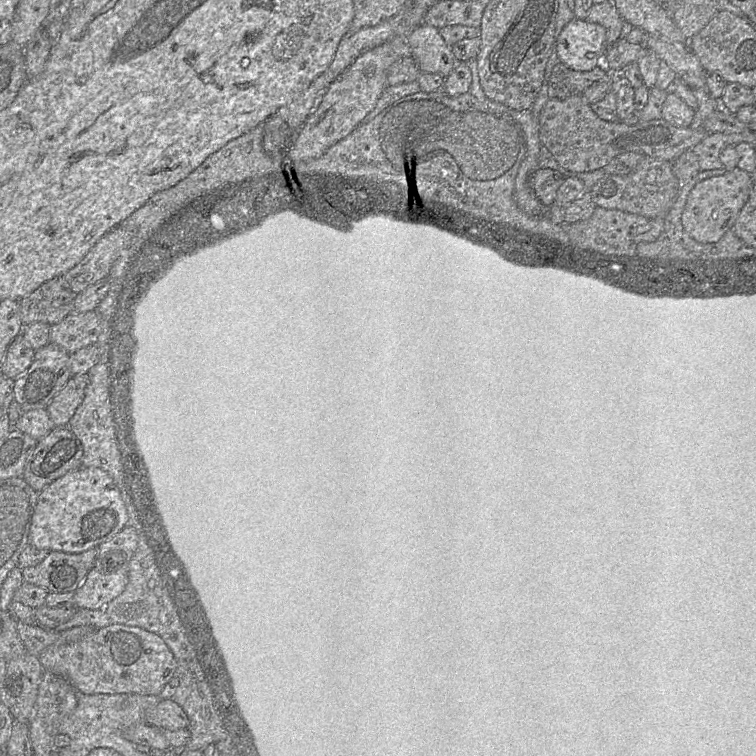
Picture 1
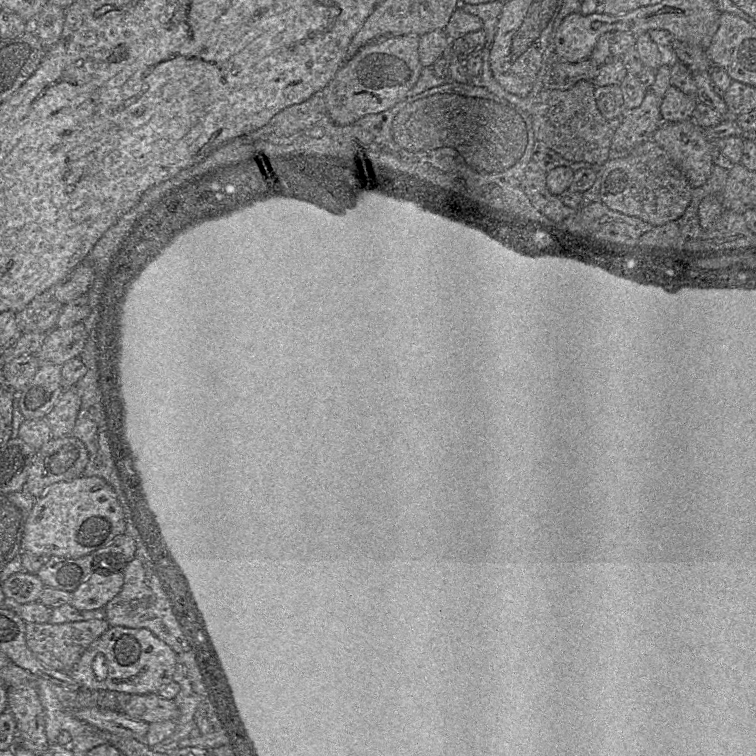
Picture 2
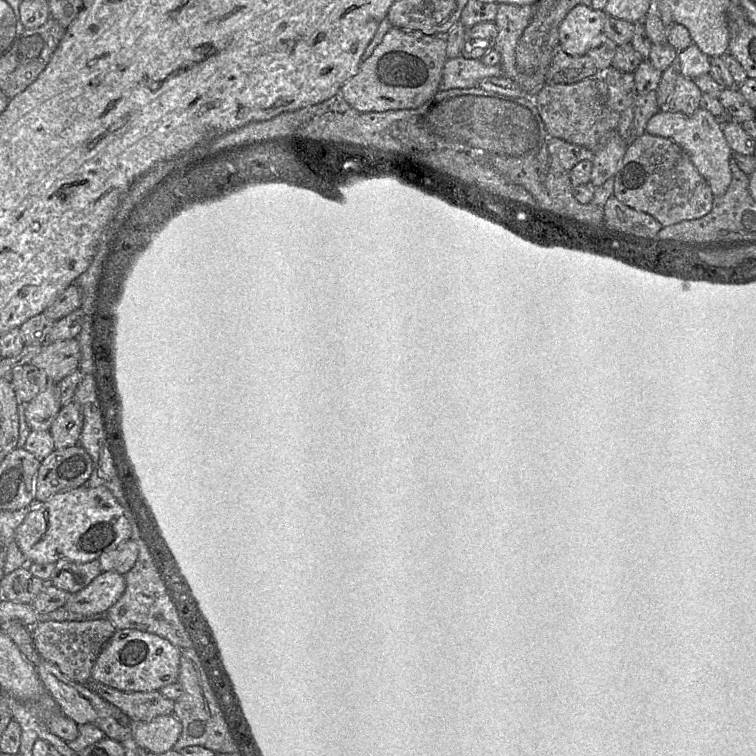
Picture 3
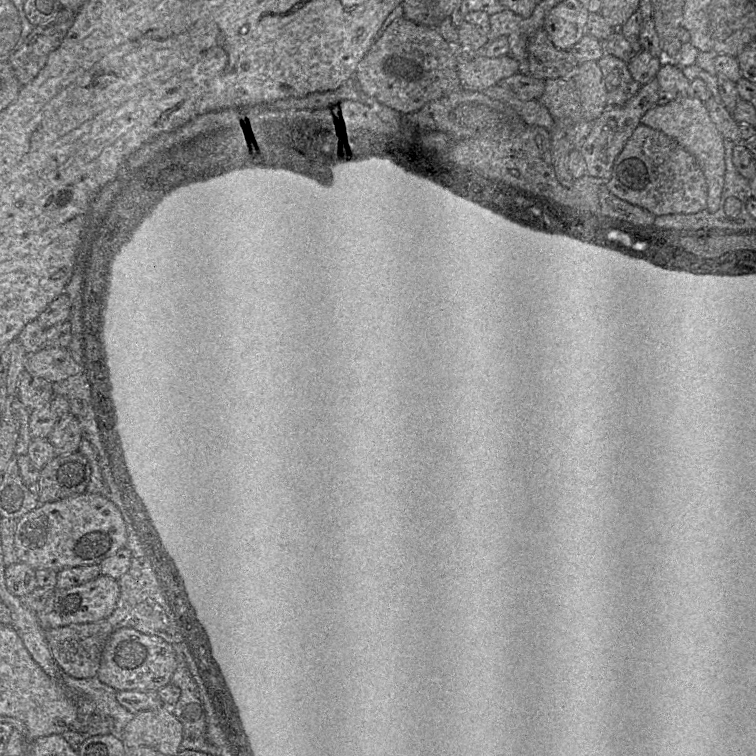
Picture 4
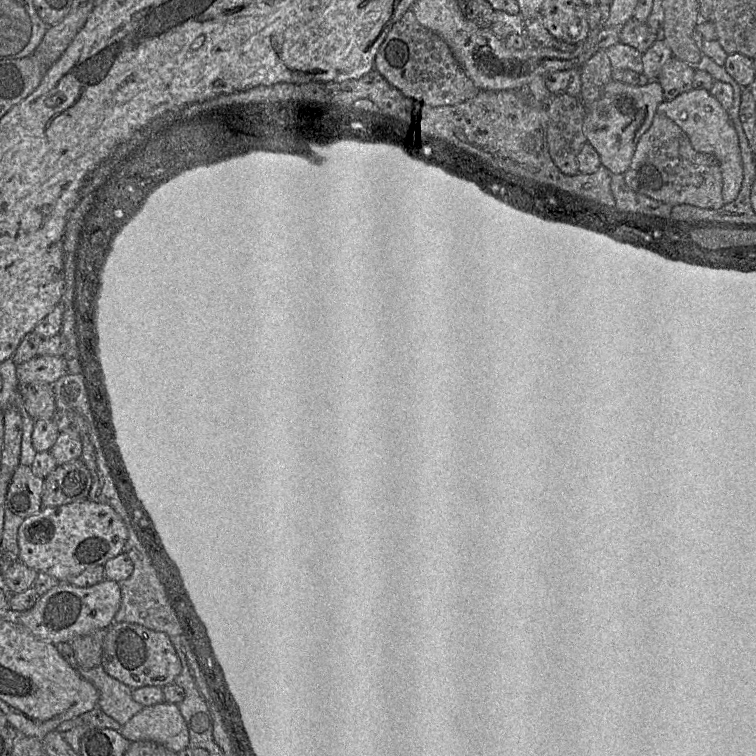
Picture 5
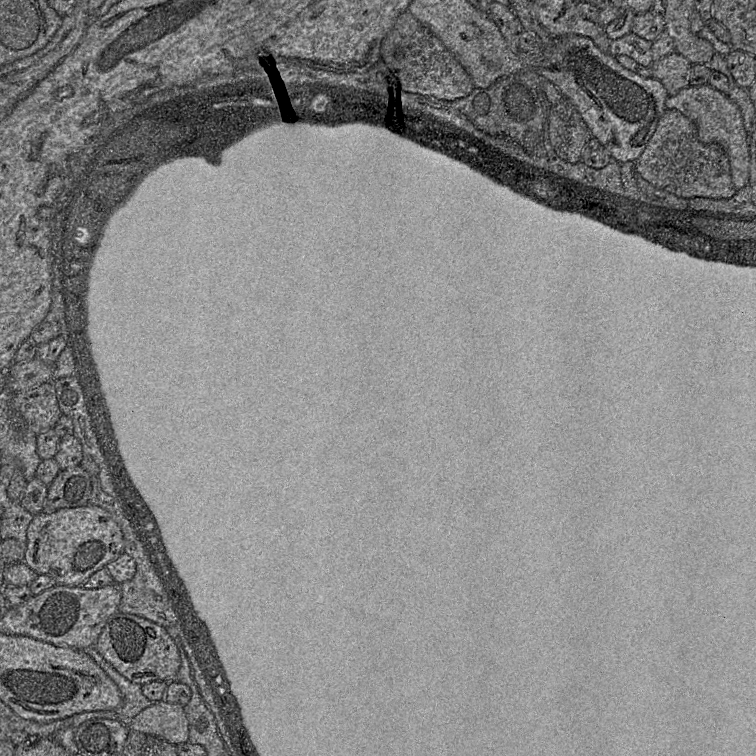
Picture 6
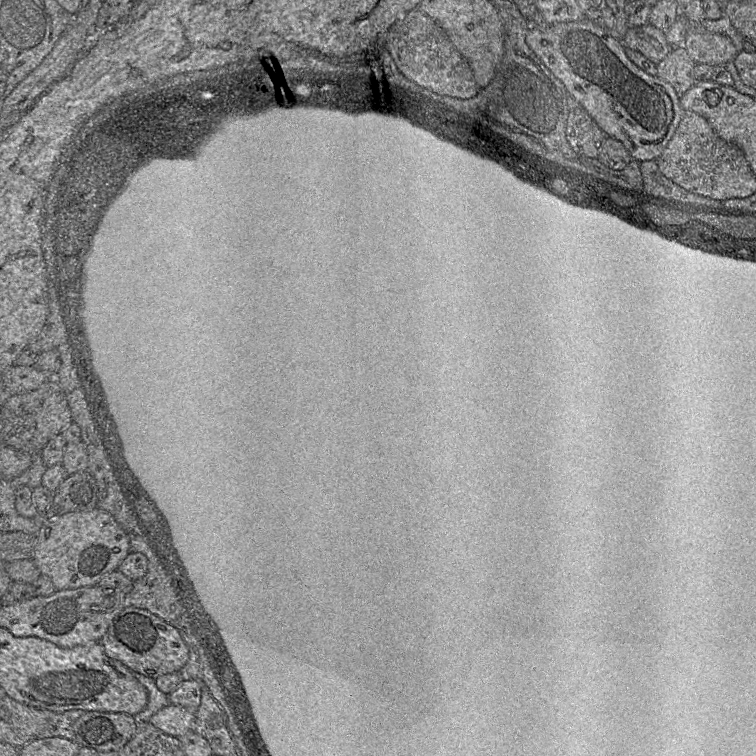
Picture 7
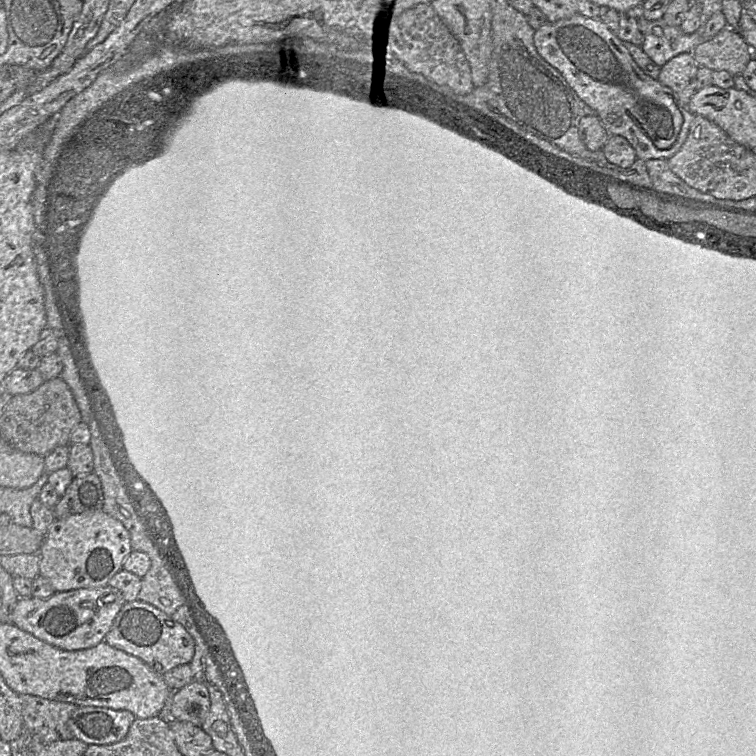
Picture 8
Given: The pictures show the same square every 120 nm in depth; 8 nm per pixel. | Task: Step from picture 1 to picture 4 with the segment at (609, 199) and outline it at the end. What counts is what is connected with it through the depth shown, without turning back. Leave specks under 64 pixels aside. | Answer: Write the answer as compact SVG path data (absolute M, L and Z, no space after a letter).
M640 125L614 164L608 189L657 216L706 210L708 186L697 160L665 132Z

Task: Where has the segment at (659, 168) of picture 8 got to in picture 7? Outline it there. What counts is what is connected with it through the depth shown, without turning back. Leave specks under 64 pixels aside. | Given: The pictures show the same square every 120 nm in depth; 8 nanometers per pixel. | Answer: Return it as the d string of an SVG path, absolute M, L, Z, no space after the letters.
M656 159L641 161L640 169L643 189L649 194L720 207L716 199L690 192L668 179L660 171Z

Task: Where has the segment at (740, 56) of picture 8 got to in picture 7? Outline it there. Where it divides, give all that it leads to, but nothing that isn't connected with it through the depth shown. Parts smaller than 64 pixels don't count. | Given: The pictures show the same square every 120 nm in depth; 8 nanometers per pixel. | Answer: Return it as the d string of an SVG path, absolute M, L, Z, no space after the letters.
M692 31L686 33L682 46L694 63L714 66L725 66L733 62L739 50L732 40L719 33Z

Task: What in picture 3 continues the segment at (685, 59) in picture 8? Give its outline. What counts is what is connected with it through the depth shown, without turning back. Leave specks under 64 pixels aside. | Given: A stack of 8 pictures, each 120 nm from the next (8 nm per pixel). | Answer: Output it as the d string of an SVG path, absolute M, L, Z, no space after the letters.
M678 73L673 90L665 103L664 109L692 114L699 108L701 95L702 92L692 79Z

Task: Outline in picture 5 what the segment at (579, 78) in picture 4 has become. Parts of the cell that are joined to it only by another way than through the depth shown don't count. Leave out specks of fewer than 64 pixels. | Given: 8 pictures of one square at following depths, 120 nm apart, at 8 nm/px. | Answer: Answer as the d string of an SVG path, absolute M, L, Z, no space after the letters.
M606 50L596 52L581 68L580 99L587 105L595 102L612 80L612 66Z

